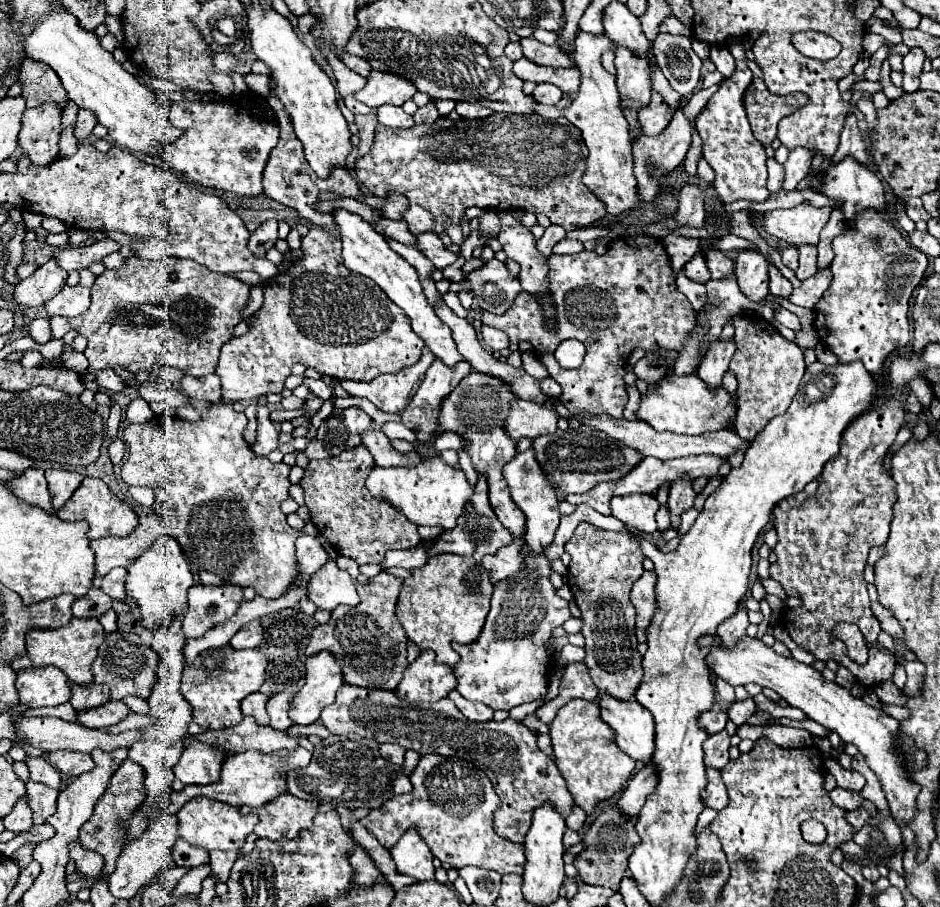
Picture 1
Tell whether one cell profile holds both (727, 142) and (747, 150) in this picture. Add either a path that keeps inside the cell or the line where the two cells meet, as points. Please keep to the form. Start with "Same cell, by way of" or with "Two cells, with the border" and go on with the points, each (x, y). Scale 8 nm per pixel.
Same cell, by way of (737, 150)

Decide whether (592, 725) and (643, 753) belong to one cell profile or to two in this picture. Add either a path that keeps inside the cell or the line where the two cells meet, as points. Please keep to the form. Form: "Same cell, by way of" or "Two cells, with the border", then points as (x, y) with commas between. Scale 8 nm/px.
Two cells, with the border (598, 700), (602, 719), (614, 729), (618, 747), (626, 755), (637, 761)

